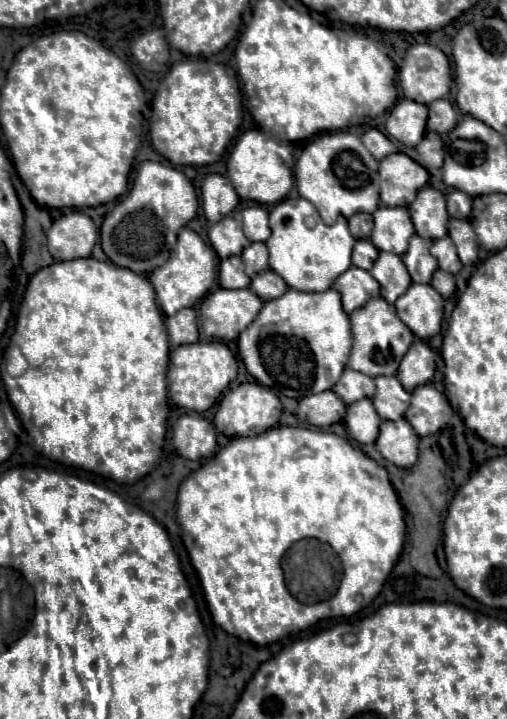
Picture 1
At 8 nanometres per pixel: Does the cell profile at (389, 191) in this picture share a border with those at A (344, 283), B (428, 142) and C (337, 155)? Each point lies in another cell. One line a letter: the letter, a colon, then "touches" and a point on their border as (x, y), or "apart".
A: apart
B: touches (417, 162)
C: touches (380, 182)

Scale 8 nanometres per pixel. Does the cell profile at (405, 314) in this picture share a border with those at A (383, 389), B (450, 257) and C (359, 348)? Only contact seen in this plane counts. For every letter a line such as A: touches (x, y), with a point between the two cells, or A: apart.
A: apart
B: apart
C: touches (403, 322)

